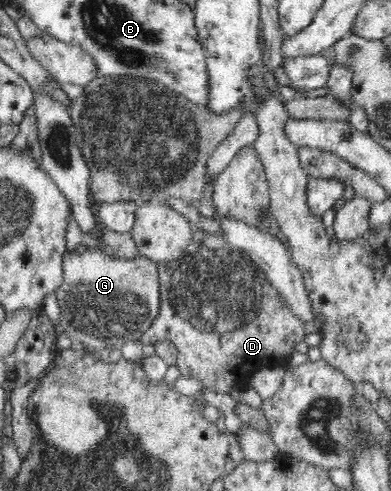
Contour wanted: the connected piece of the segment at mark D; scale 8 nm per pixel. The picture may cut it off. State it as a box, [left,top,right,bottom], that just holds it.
[137,229,306,395]

